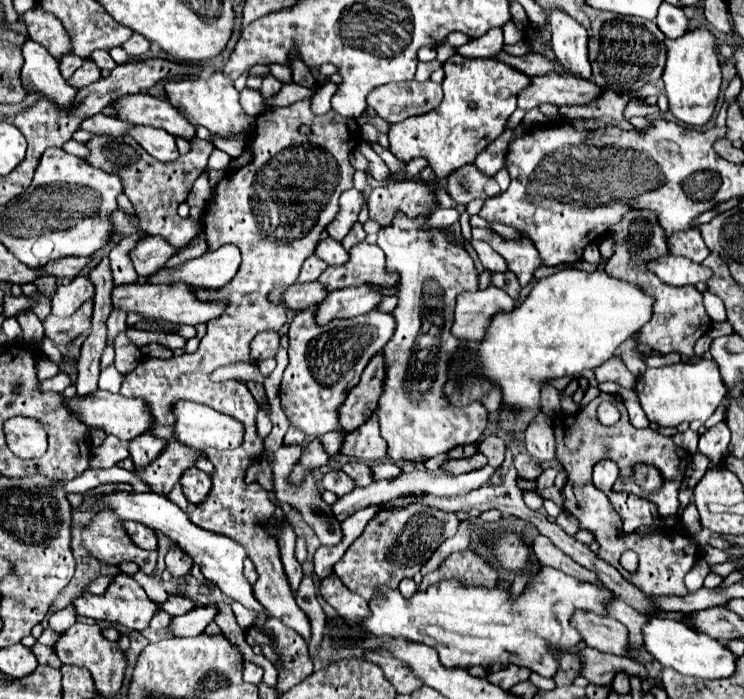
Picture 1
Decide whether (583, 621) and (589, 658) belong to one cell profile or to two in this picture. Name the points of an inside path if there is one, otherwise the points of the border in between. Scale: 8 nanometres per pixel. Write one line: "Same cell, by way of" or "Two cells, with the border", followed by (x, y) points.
Two cells, with the border (582, 645), (593, 647), (594, 649), (601, 651), (602, 653), (632, 657)

